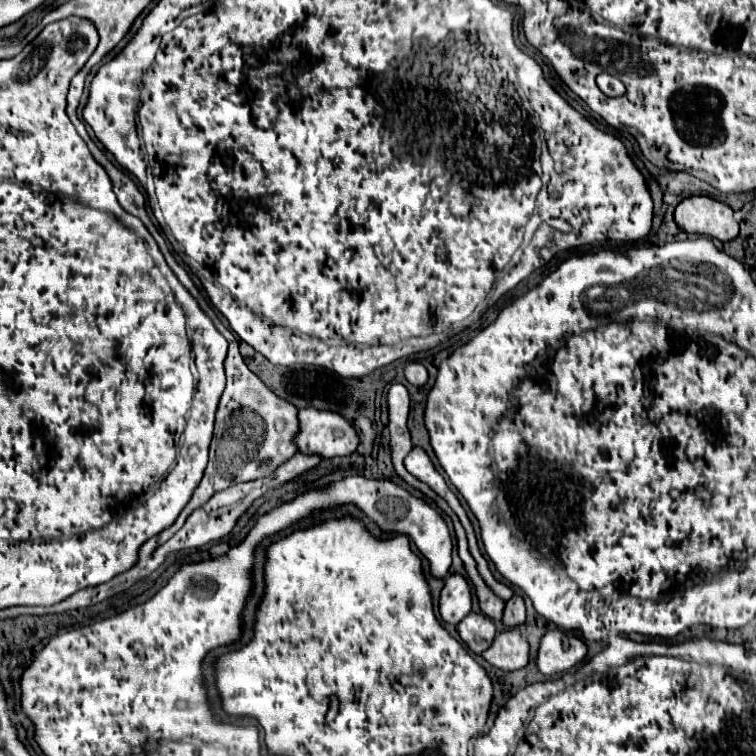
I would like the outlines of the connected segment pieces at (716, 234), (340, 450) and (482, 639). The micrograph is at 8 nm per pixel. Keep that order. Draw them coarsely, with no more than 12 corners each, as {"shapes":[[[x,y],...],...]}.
{"shapes":[[[708,196],[684,198],[674,222],[720,242],[738,236],[732,208]],[[298,412],[302,454],[348,456],[358,434],[336,412]],[[470,612],[456,626],[462,642],[482,654],[490,648],[496,626]]]}

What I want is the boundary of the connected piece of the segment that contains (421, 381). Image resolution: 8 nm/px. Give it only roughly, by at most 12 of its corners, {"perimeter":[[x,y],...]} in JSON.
{"perimeter":[[418,361],[406,364],[404,376],[414,386],[428,380],[425,366]]}

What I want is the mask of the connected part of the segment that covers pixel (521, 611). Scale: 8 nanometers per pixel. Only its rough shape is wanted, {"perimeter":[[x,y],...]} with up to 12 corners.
{"perimeter":[[512,596],[506,602],[502,622],[508,628],[526,620],[524,600]]}

